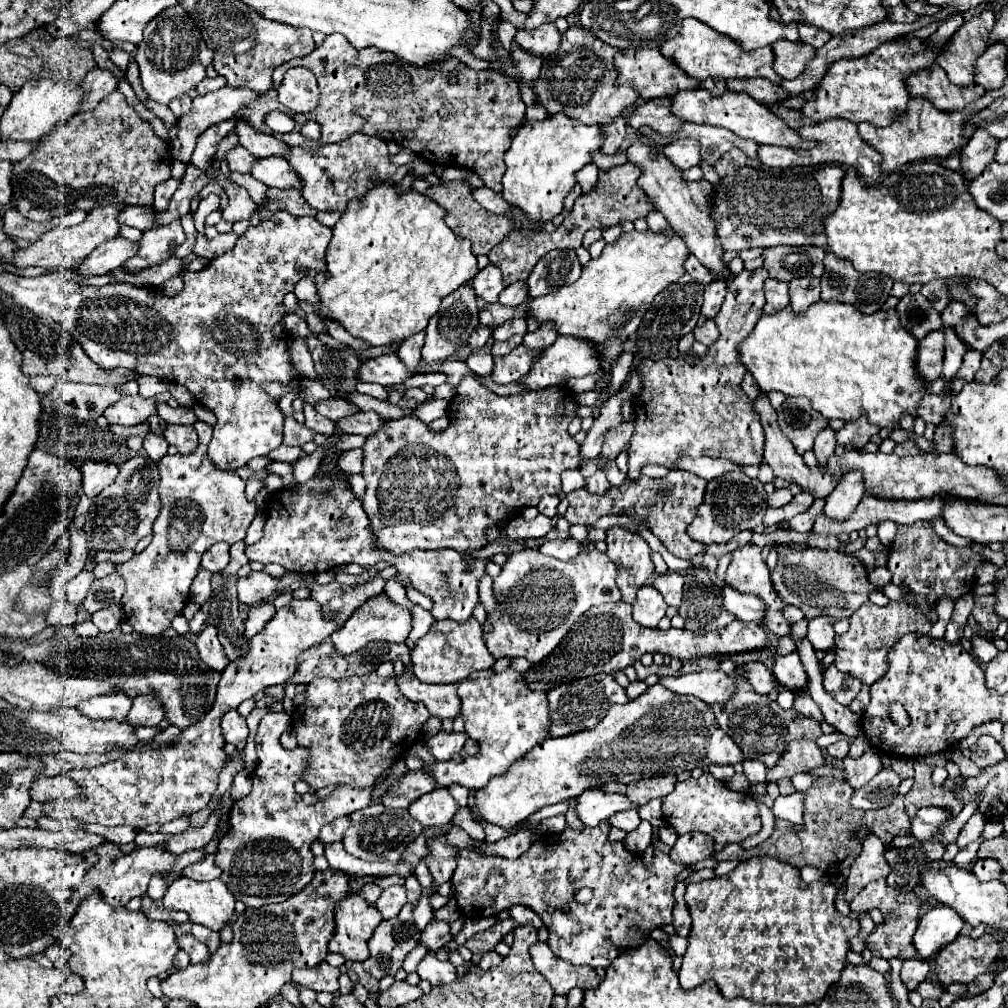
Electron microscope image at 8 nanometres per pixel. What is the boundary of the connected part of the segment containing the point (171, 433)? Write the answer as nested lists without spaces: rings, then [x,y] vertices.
[[[166,424],[164,426],[164,438],[168,444],[174,444],[180,454],[188,454],[196,448],[198,436],[192,426],[176,426],[176,424]]]

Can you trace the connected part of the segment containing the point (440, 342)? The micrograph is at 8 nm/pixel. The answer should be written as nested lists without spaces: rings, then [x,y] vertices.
[[[468,282],[462,284],[460,288],[456,288],[452,294],[448,294],[442,300],[440,310],[434,314],[434,318],[430,318],[430,324],[426,328],[426,344],[422,348],[422,358],[426,362],[442,362],[448,356],[452,356],[460,346],[464,346],[464,342],[468,340],[472,330],[478,326],[476,302],[478,302],[478,296]]]

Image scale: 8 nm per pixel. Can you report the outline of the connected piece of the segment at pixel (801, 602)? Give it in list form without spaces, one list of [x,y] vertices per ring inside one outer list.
[[[808,550],[780,558],[778,566],[772,570],[772,584],[786,604],[798,606],[804,612],[806,620],[822,614],[836,620],[850,618],[864,602],[868,602],[870,592],[882,590],[868,580],[866,566],[856,556],[838,550]]]

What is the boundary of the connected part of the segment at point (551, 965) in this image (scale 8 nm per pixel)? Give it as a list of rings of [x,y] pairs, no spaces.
[[[534,942],[530,946],[534,968],[550,982],[554,994],[568,994],[570,988],[592,990],[600,984],[598,974],[590,966],[574,966],[556,956],[546,942]]]

